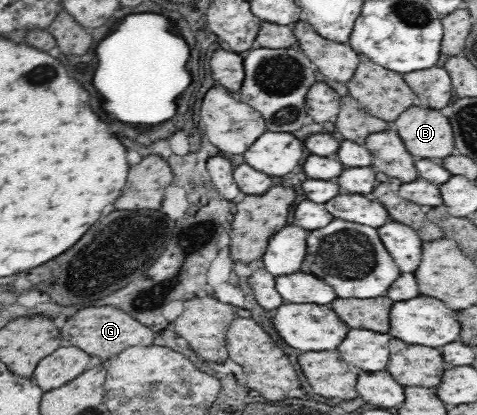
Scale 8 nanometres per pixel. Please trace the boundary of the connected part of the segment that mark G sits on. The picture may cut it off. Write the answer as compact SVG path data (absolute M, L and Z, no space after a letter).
M86 306L66 320L61 329L62 344L84 350L91 357L98 357L103 363L117 356L123 349L140 346L152 346L154 332L138 320L116 307Z

